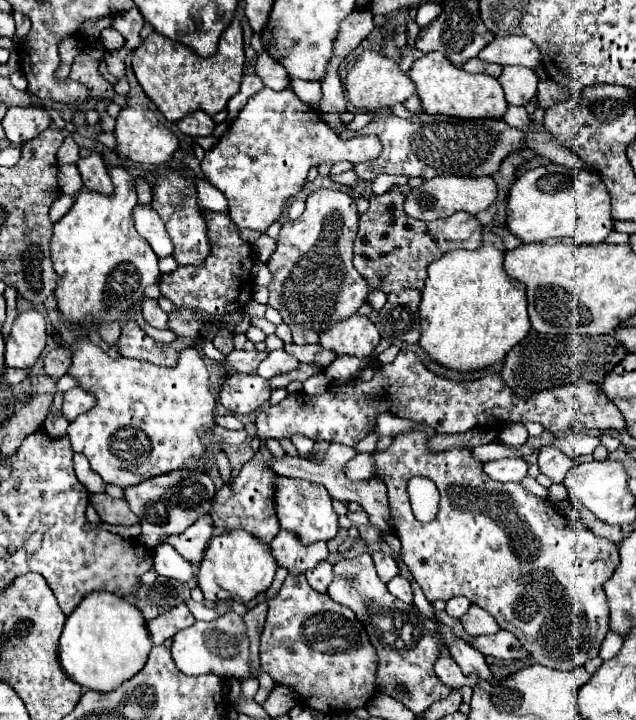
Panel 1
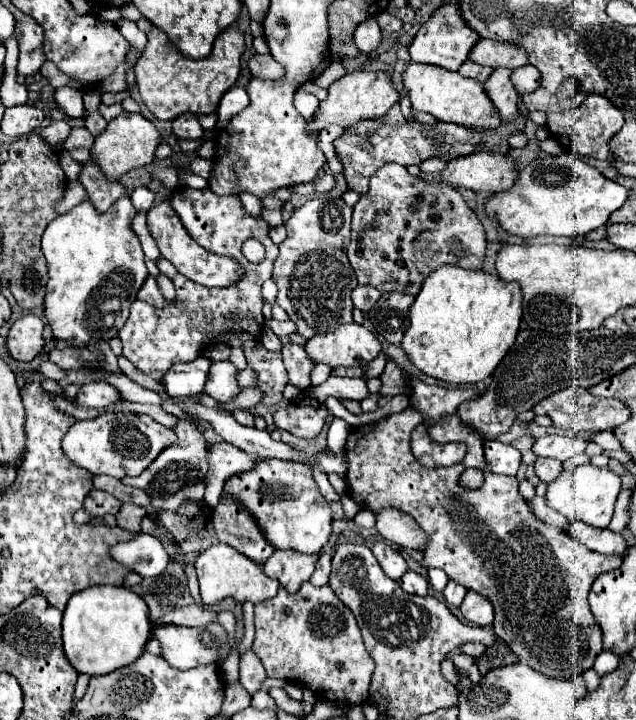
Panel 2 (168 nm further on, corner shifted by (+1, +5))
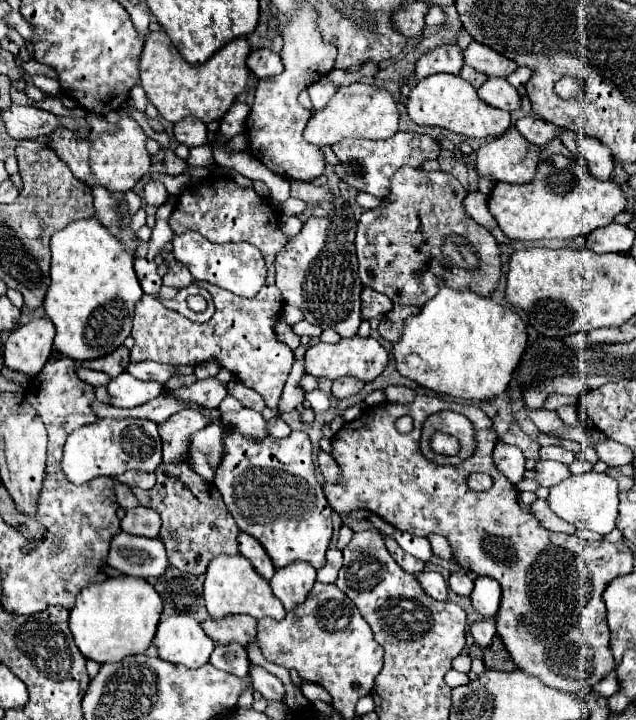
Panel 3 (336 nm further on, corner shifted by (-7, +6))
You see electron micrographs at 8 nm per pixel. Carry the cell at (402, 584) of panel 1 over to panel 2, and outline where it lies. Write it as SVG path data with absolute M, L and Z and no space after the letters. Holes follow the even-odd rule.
M407 571L401 579L399 579L399 585L403 587L403 591L407 593L415 593L415 595L427 595L429 593L429 583L427 579L417 573L417 571Z

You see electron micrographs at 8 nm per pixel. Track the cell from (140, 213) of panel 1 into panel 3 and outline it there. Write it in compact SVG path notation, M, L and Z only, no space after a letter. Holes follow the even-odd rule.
M147 182L145 184L145 194L143 194L145 202L149 205L159 207L167 200L167 190L163 184L155 184L155 182Z

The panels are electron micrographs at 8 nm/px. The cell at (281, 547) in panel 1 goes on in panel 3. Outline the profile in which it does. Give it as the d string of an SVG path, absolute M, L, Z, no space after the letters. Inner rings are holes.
M291 562L289 566L277 568L269 584L273 594L283 602L285 610L293 610L299 602L307 598L309 590L313 588L315 570L309 562Z

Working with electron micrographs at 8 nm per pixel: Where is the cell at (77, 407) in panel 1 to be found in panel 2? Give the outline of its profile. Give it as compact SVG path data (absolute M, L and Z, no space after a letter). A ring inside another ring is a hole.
M93 381L93 383L83 385L75 399L77 399L77 405L81 407L101 409L101 407L109 407L115 401L119 401L121 393L107 381Z

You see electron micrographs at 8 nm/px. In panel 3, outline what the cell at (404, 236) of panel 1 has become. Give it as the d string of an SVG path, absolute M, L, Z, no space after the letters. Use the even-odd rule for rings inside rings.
M403 166L391 178L391 188L379 206L365 210L357 224L357 260L359 276L365 288L373 288L393 300L393 304L423 306L427 298L435 296L439 286L471 288L483 296L489 296L501 276L501 258L497 240L489 230L479 226L467 216L463 198L467 190L461 182L445 172L423 172L419 168Z

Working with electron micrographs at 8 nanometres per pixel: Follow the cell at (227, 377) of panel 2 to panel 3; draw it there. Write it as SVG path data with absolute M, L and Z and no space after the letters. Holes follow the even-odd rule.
M205 378L205 380L197 380L187 388L181 388L179 392L169 392L169 394L181 400L197 402L207 408L217 408L221 400L227 396L227 384L217 378Z

